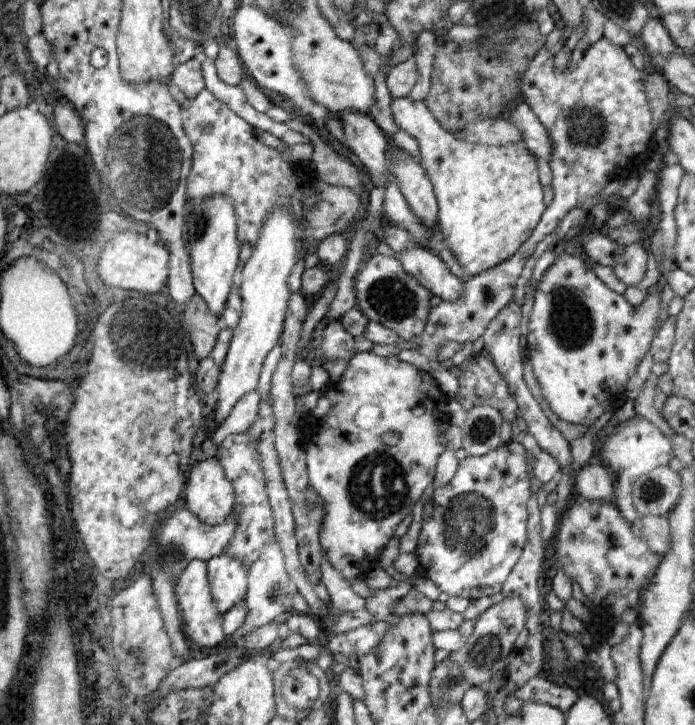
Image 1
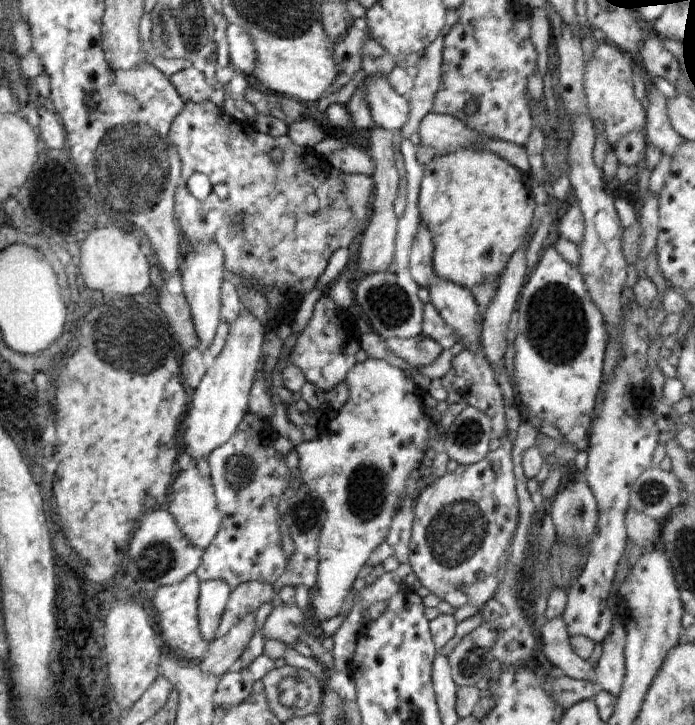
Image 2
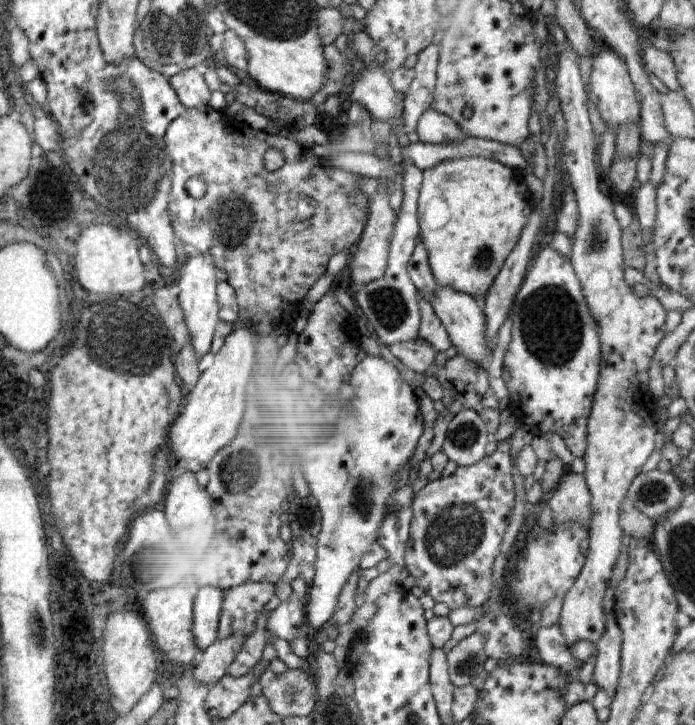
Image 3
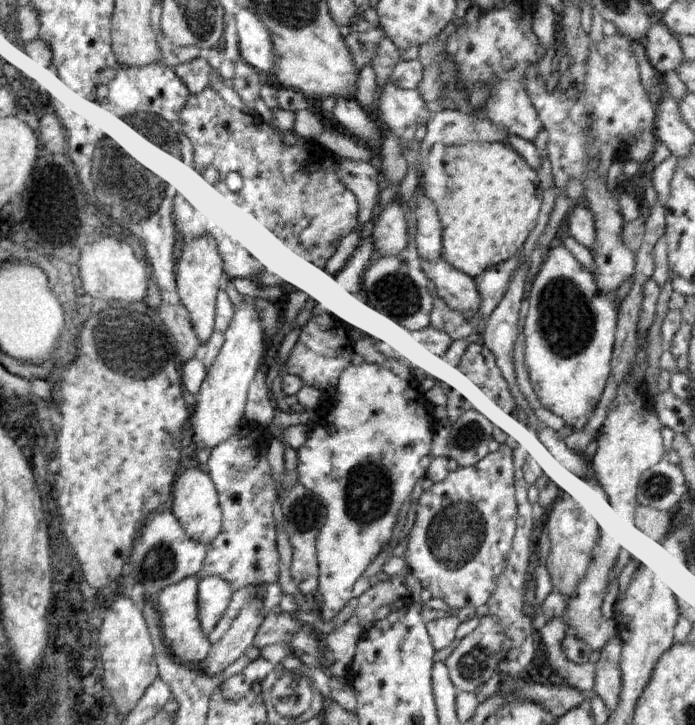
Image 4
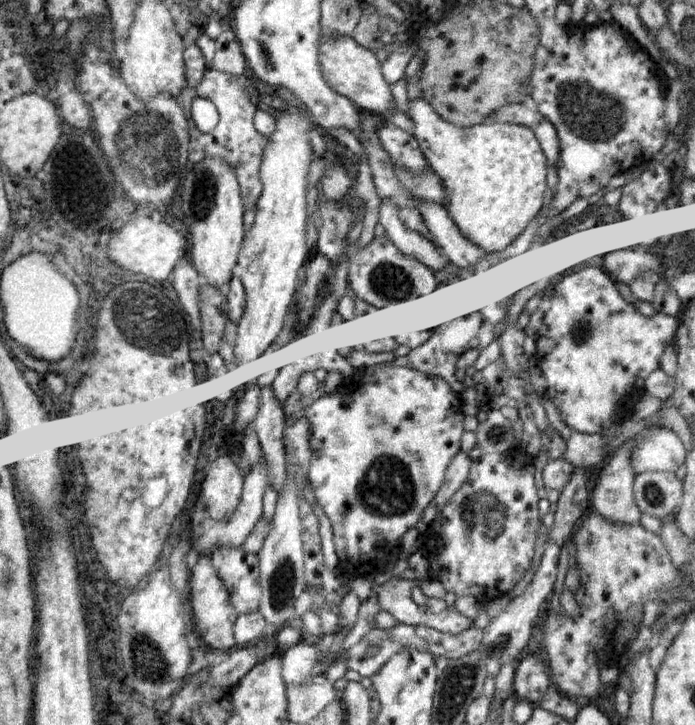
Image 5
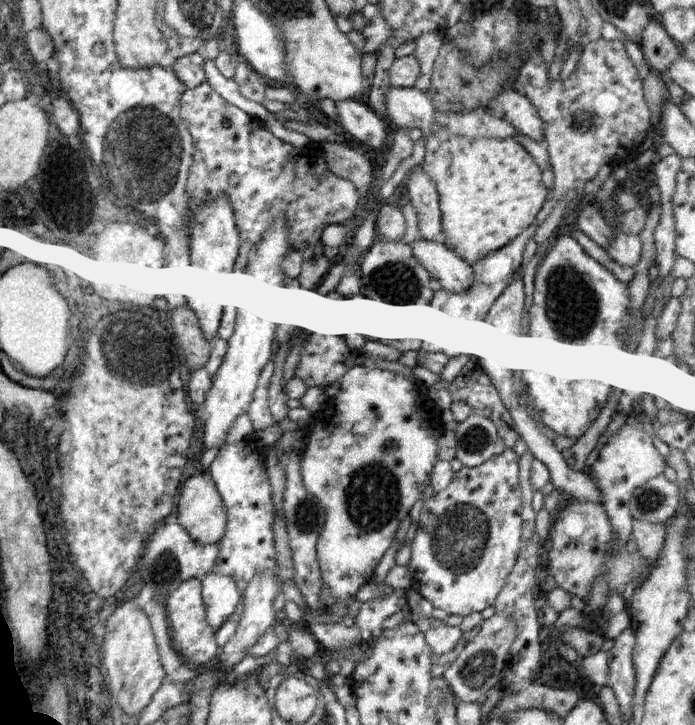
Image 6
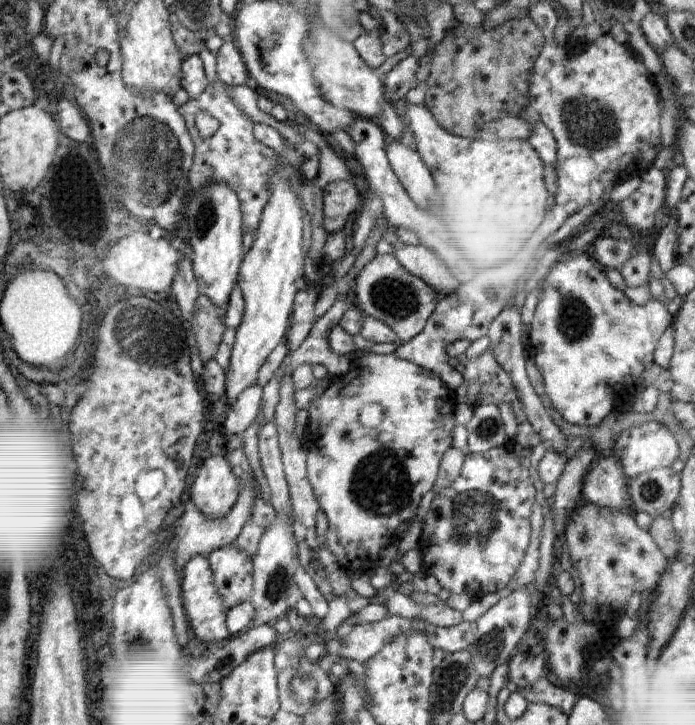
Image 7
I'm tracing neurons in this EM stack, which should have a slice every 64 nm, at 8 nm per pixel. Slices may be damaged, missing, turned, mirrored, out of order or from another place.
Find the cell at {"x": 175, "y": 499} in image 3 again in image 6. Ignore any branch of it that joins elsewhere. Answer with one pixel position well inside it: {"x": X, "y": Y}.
{"x": 201, "y": 511}

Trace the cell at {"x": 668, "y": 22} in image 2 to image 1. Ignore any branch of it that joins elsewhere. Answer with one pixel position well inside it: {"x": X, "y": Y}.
{"x": 686, "y": 30}

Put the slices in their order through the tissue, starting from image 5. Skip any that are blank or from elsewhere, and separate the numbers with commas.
5, 7, 1, 6, 4, 2, 3

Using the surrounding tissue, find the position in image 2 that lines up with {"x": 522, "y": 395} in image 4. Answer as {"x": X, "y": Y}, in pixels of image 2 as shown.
{"x": 518, "y": 400}

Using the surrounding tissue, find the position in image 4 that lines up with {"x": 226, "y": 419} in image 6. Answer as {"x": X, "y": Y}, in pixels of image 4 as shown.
{"x": 225, "y": 410}

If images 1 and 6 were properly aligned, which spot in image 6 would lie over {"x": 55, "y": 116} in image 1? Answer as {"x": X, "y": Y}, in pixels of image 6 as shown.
{"x": 57, "y": 107}

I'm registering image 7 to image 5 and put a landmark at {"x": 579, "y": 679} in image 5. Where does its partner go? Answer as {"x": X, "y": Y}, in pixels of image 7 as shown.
{"x": 576, "y": 671}

